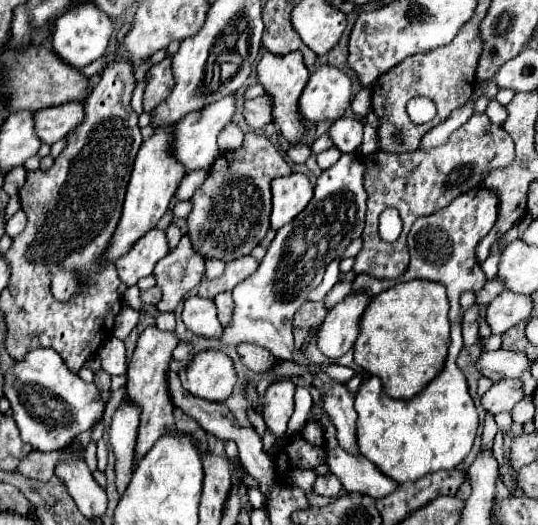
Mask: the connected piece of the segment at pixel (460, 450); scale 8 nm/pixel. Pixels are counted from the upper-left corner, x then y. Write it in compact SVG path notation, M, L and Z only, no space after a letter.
M451 323L451 345L445 369L415 397L393 399L381 391L379 377L369 377L355 393L357 443L363 457L397 483L417 481L433 471L455 469L471 451L479 415L469 395L467 379L456 365L463 339L461 323Z

